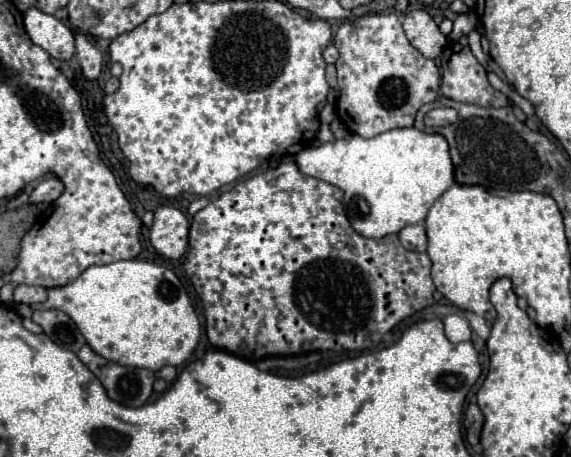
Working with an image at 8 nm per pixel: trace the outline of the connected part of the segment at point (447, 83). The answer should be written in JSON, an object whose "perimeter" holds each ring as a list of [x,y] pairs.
{"perimeter":[[[450,46],[442,52],[442,84],[440,92],[446,98],[484,104],[492,108],[510,106],[510,98],[490,86],[486,70],[474,58],[470,48],[450,54]]]}

